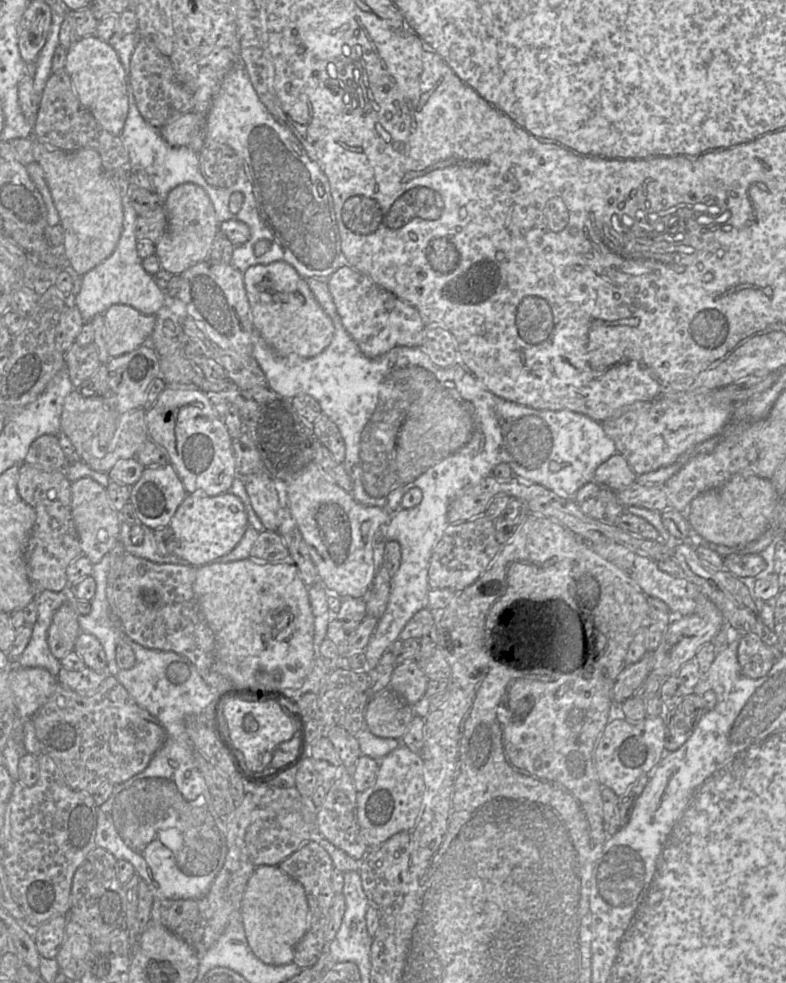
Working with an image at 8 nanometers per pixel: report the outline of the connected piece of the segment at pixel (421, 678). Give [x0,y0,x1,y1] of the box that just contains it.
[389,661,428,705]

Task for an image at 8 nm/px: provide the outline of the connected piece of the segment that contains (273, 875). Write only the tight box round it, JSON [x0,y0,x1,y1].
[240,865,309,963]

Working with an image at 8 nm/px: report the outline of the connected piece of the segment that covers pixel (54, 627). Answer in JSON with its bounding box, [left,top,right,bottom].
[48,596,80,661]

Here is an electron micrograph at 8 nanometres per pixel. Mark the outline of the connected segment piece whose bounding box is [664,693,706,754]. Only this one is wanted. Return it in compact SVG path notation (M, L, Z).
M695 693L684 694L673 710L665 712L665 754L680 748L689 739L705 712L702 697Z

